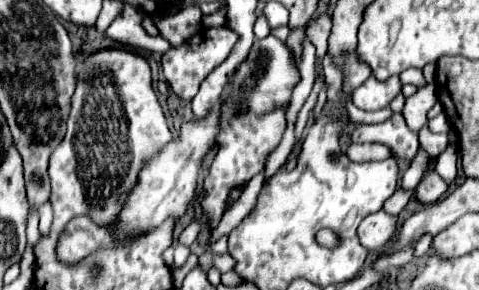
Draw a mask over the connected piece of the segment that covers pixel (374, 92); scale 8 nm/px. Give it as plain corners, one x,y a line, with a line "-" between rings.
373,75
355,89
353,103
365,111
377,111
387,107
401,93
401,79
389,77
389,81
377,81

